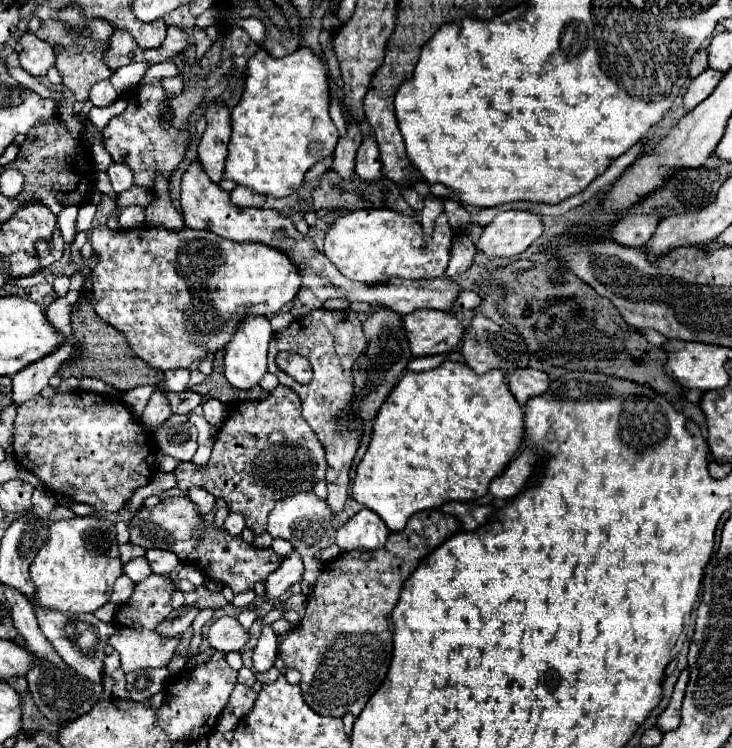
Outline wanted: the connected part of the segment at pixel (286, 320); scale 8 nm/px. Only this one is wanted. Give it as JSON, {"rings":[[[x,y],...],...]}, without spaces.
{"rings":[[[281,312],[281,314],[277,314],[275,318],[271,318],[271,326],[273,326],[273,330],[275,330],[275,332],[285,330],[291,322],[293,322],[293,316],[291,316],[289,312]]]}

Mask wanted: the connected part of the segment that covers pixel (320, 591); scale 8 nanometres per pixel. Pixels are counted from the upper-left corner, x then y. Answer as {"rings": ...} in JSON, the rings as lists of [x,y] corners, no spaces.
{"rings":[[[441,510],[417,512],[413,514],[413,518],[409,518],[405,530],[389,534],[385,548],[371,552],[361,552],[361,550],[341,552],[335,560],[323,566],[323,574],[320,574],[313,592],[309,594],[305,618],[299,622],[297,628],[285,634],[279,646],[279,658],[285,662],[285,670],[301,672],[299,686],[303,690],[303,698],[317,714],[341,718],[347,712],[357,716],[363,710],[371,694],[381,686],[391,662],[391,650],[393,650],[391,612],[399,600],[403,582],[411,576],[417,564],[431,550],[435,550],[441,542],[445,542],[449,536],[457,534],[459,530],[461,530],[459,520],[449,514],[443,514]]]}

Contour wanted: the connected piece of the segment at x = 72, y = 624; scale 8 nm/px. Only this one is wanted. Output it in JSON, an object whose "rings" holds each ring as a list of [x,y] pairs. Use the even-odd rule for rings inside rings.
{"rings":[[[35,604],[37,620],[41,632],[47,636],[47,640],[53,644],[57,654],[63,658],[67,666],[71,666],[79,676],[85,676],[87,680],[93,680],[95,684],[103,680],[103,658],[105,658],[105,646],[109,638],[115,634],[115,624],[101,622],[95,614],[61,614],[61,612],[43,612]]]}

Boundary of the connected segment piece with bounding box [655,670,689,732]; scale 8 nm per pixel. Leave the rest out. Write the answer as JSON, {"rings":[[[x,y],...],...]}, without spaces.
{"rings":[[[683,670],[679,680],[677,680],[677,684],[675,684],[673,694],[671,694],[669,706],[661,712],[661,716],[655,722],[655,726],[661,732],[669,732],[669,730],[675,730],[679,726],[679,720],[681,720],[681,702],[683,702],[683,694],[685,694],[685,688],[687,688],[687,680],[689,680],[689,672]]]}

